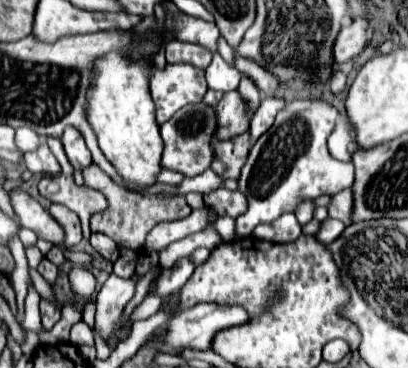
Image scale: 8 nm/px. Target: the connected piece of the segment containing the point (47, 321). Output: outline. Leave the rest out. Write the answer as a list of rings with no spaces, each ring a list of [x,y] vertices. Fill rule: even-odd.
[[[40,300],[40,314],[42,314],[42,324],[46,330],[50,330],[60,320],[60,310],[48,300]]]

